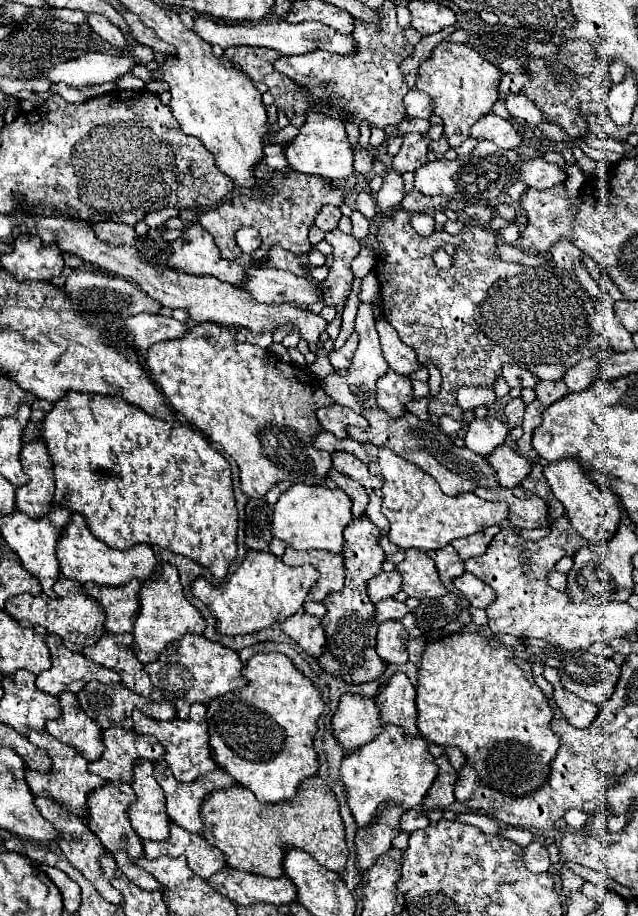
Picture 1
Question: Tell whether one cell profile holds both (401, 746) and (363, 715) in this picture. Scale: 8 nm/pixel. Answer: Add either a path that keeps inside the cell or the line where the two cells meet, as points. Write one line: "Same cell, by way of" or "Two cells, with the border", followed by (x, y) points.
Two cells, with the border (345, 755), (353, 754), (363, 745), (368, 745), (377, 735), (383, 732), (384, 725)

